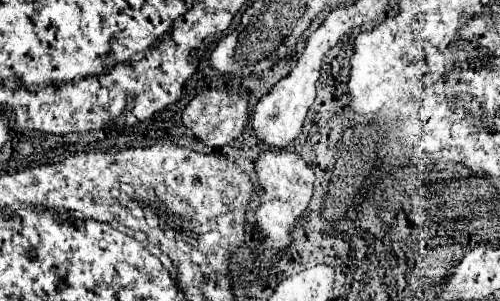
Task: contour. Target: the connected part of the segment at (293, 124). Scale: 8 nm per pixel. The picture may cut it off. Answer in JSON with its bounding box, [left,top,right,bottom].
[252,17,340,149]

